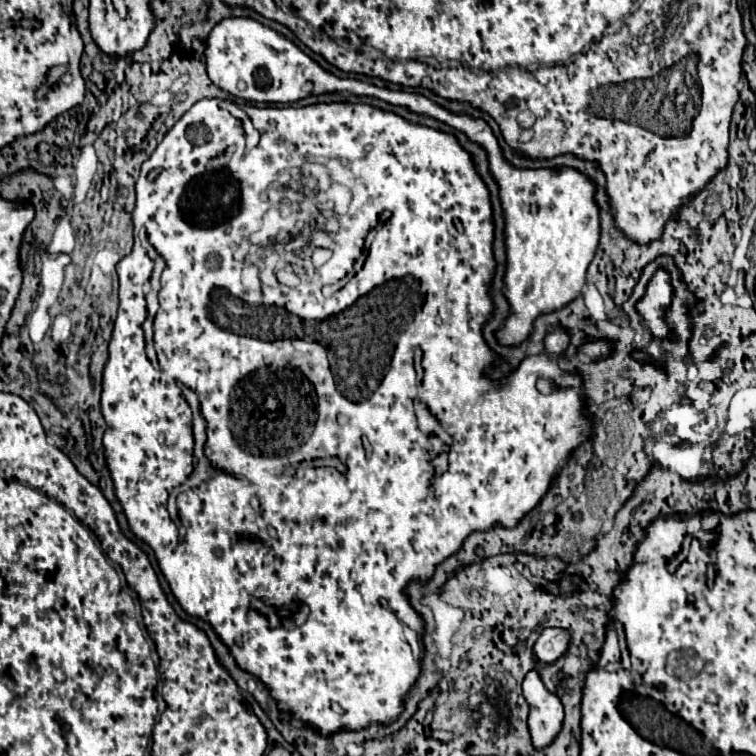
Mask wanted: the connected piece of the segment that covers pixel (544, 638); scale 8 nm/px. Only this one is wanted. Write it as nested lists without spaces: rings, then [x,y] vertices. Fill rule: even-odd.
[[[547,627],[541,631],[533,655],[539,665],[553,665],[565,651],[571,641],[571,633],[561,627]]]

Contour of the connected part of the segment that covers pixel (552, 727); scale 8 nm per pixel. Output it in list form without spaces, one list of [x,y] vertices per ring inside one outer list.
[[[533,669],[531,675],[533,675],[533,688],[525,688],[525,698],[531,707],[527,724],[531,731],[533,745],[545,747],[547,743],[553,741],[553,737],[561,729],[563,707],[561,701],[545,689],[537,669]]]

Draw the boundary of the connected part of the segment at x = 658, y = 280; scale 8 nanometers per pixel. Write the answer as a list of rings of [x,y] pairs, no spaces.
[[[657,269],[647,283],[645,295],[637,301],[635,309],[641,315],[643,327],[649,331],[653,341],[673,341],[675,335],[665,321],[665,309],[671,305],[673,285],[671,275],[665,269]]]

